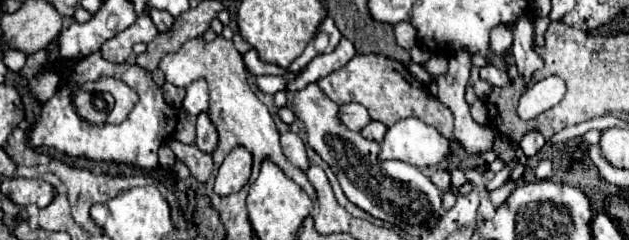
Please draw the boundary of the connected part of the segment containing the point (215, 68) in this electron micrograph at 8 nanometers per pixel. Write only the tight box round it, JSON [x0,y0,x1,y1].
[159,36,315,200]

